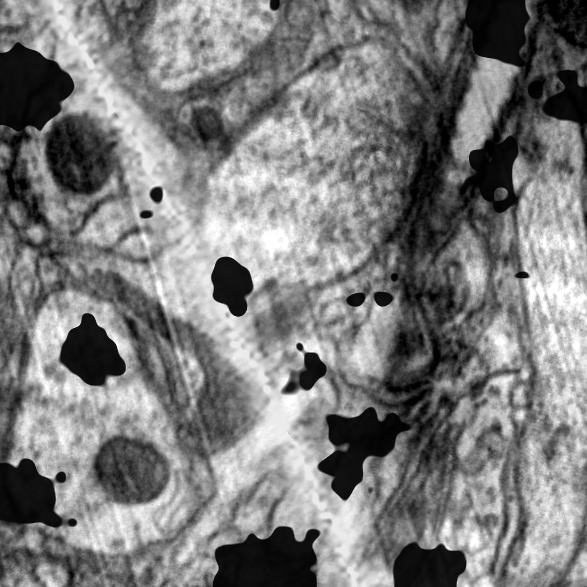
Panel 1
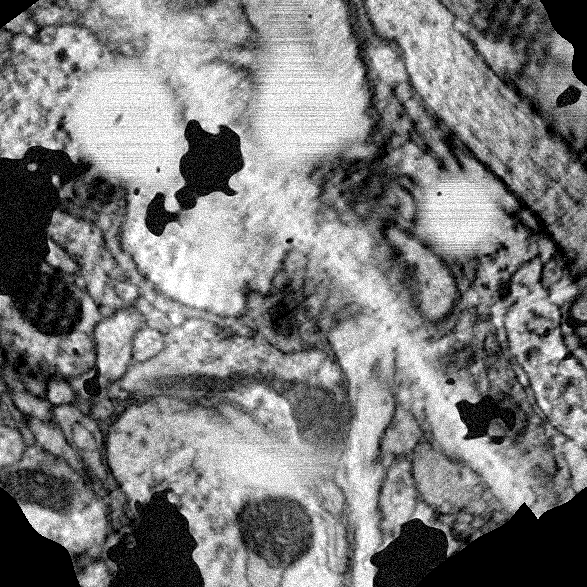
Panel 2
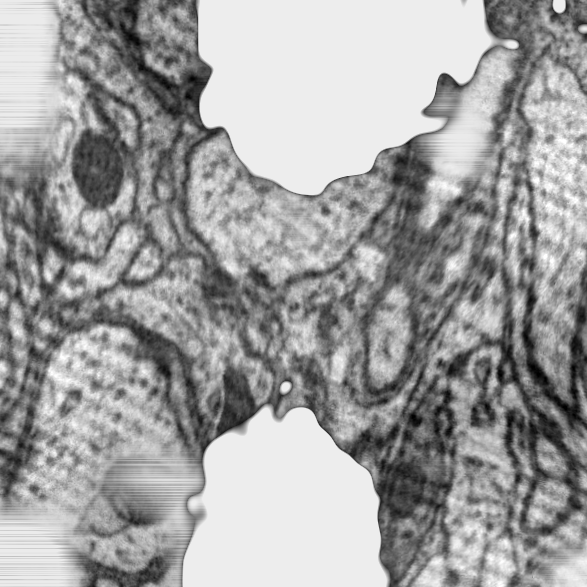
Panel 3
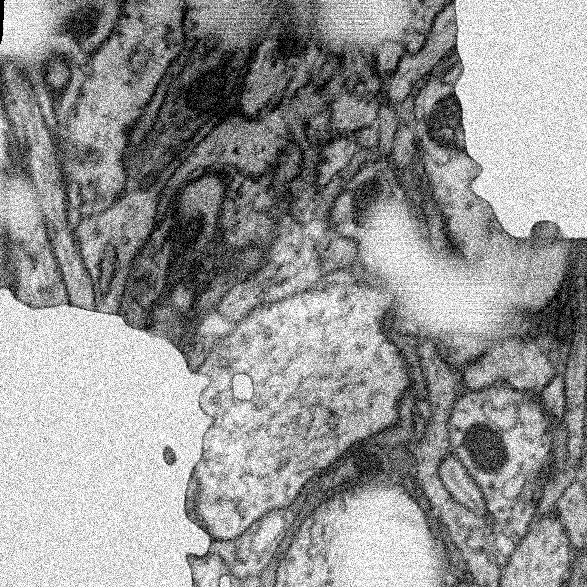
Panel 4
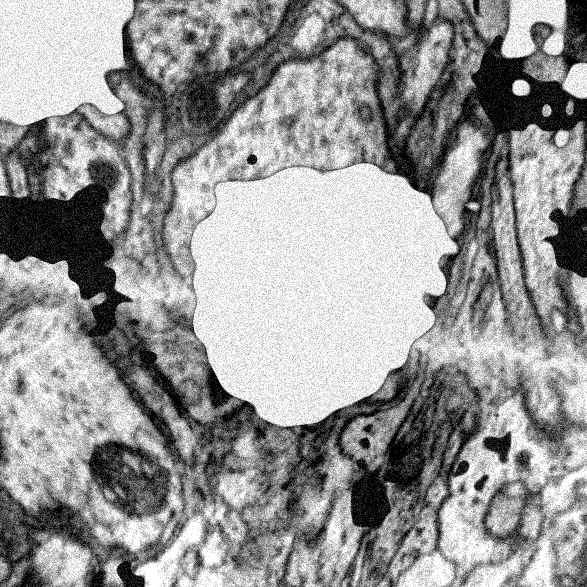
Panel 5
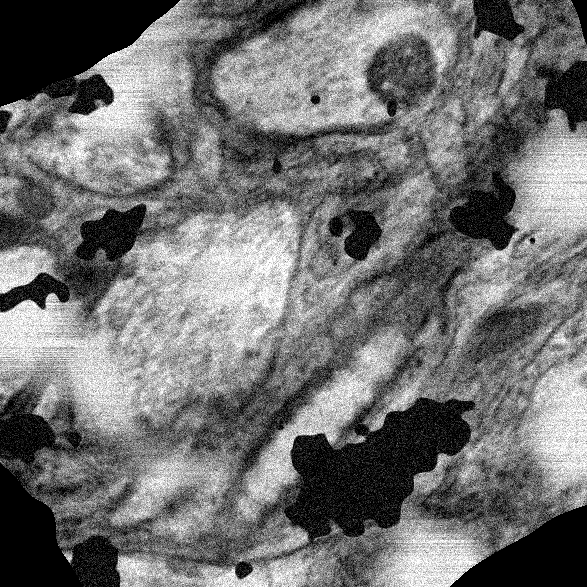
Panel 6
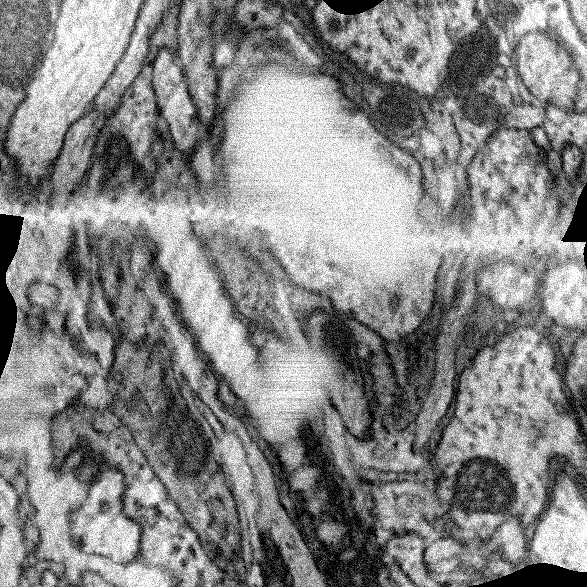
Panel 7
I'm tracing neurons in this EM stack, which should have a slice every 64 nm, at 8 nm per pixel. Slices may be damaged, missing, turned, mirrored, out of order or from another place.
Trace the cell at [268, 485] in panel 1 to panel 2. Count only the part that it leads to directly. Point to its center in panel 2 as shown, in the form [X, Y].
[397, 499]

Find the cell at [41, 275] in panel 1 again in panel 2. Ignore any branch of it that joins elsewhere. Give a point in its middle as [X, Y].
[102, 411]

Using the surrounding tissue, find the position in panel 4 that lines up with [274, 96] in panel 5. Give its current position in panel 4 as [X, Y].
[304, 472]

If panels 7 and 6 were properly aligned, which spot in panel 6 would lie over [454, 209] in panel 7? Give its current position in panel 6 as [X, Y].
[155, 196]

